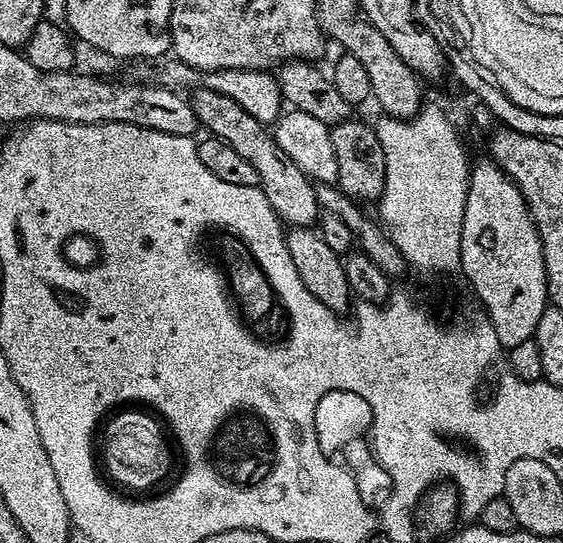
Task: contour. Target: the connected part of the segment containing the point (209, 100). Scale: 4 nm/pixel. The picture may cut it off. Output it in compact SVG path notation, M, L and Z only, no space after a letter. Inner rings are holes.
M197 86L190 91L188 104L197 116L200 125L207 128L210 135L233 146L237 154L249 161L259 173L259 187L269 200L270 208L280 221L292 227L310 227L316 223L320 207L316 202L316 192L311 178L276 144L274 135L264 124L257 122L251 114L231 98L217 94L213 90Z

